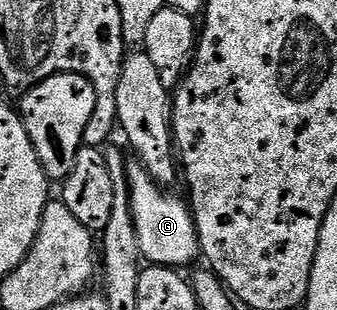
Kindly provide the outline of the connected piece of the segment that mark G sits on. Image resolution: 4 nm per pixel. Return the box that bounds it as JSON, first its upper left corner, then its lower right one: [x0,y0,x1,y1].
[127,161,201,269]

